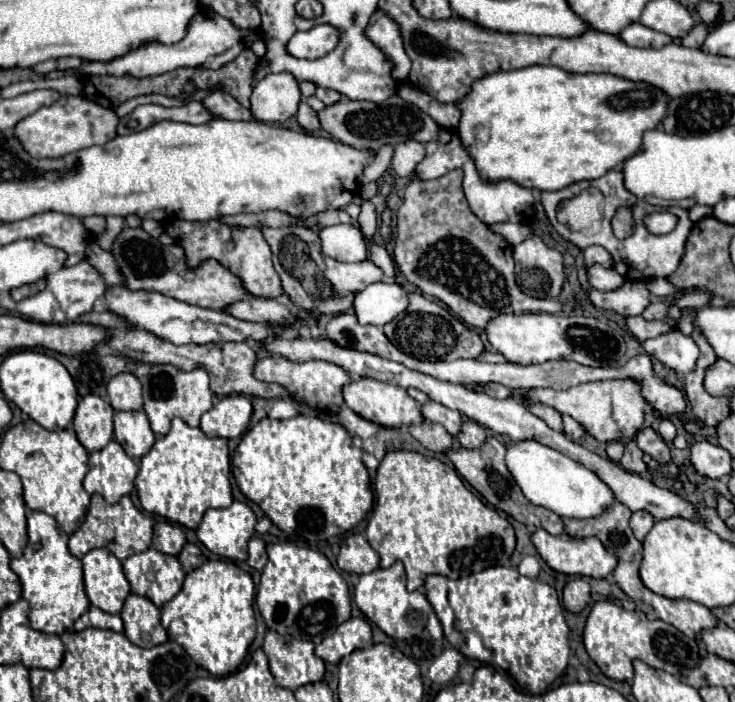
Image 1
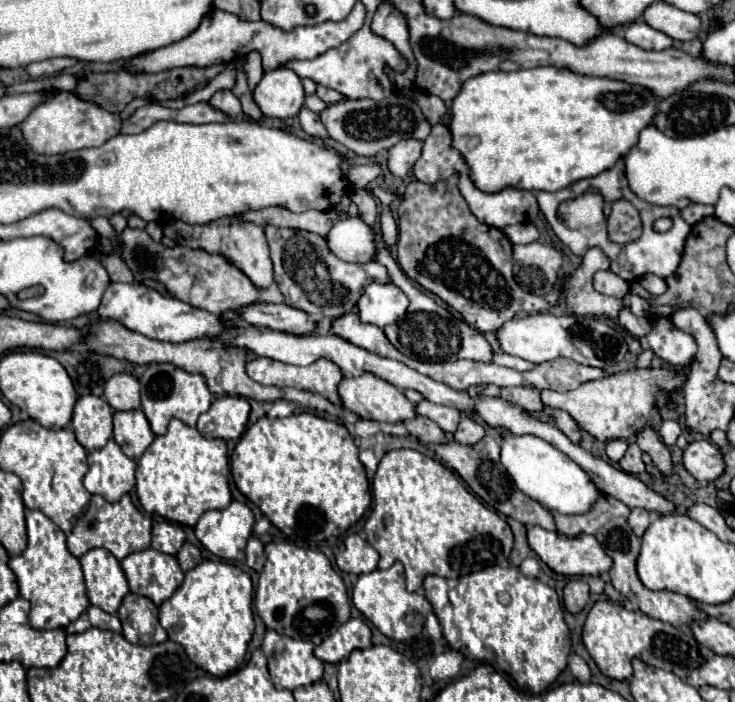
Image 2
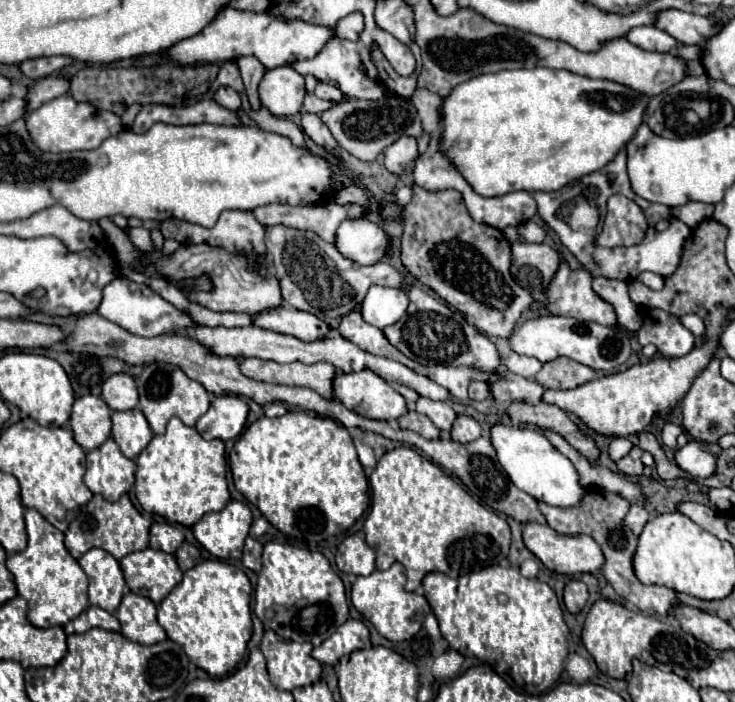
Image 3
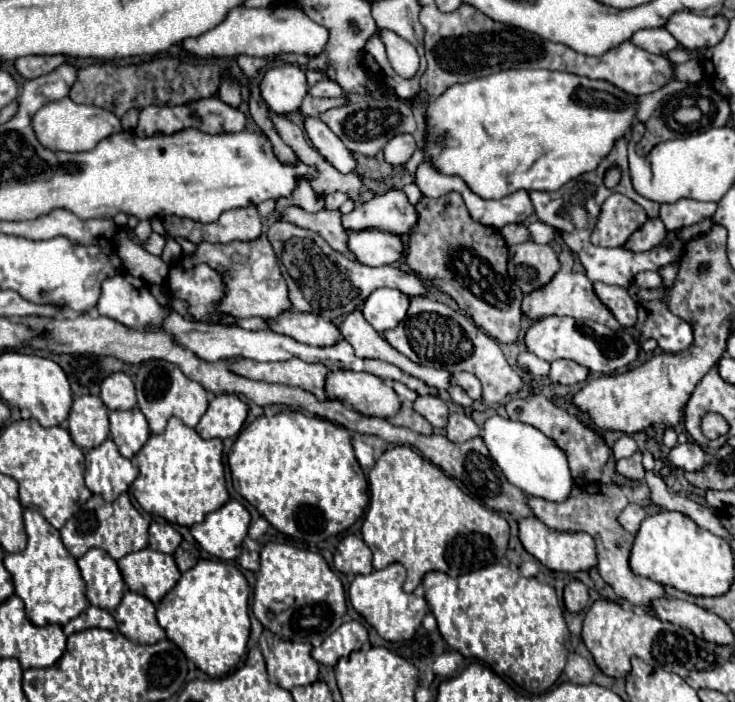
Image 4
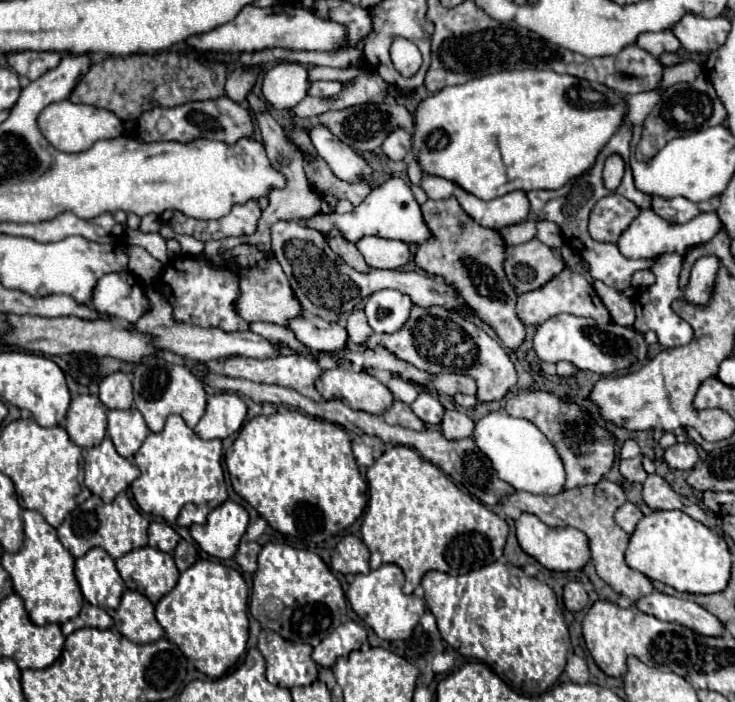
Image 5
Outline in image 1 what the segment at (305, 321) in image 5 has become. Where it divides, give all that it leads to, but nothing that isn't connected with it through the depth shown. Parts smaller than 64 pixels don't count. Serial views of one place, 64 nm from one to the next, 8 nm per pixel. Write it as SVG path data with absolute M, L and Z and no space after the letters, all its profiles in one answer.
M244 298L240 302L234 302L228 306L228 312L234 318L246 322L280 322L280 318L288 318L288 314L294 314L290 308L278 304L276 300L258 300L258 298Z

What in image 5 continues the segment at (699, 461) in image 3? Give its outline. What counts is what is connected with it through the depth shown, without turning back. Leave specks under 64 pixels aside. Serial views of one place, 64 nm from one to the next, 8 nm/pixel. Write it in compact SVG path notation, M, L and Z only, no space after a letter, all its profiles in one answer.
M690 442L674 444L674 446L666 448L664 460L674 470L690 470L698 460L698 452L696 452L694 444L690 444Z

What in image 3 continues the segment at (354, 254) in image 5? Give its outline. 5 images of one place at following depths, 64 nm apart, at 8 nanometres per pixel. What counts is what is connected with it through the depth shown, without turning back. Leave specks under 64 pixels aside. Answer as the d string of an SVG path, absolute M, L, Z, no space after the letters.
M324 202L316 206L288 206L288 204L268 204L254 210L254 216L260 224L284 224L298 230L310 230L322 240L336 244L336 226L348 218L344 206Z

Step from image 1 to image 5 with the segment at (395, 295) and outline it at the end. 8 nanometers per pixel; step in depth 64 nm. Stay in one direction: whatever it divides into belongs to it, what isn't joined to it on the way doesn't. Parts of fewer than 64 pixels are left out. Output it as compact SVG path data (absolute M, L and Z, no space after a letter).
M386 288L386 290L374 292L366 300L364 312L374 332L392 334L392 332L398 332L404 326L404 322L408 322L412 306L414 304L406 294Z

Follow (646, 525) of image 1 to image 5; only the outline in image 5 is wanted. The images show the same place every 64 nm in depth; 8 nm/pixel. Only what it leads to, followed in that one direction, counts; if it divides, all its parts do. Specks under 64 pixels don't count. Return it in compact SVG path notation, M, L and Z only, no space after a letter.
M626 502L624 506L620 506L620 510L616 510L616 514L614 514L616 524L618 524L624 532L628 532L628 534L632 534L634 526L638 524L640 518L642 518L642 512L638 510L636 504L630 504L630 502Z

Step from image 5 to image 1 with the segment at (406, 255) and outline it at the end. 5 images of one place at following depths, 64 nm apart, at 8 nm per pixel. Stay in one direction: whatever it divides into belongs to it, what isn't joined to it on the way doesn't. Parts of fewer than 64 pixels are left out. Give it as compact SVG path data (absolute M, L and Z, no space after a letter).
M356 224L328 226L320 230L322 252L340 262L368 260L368 242Z

